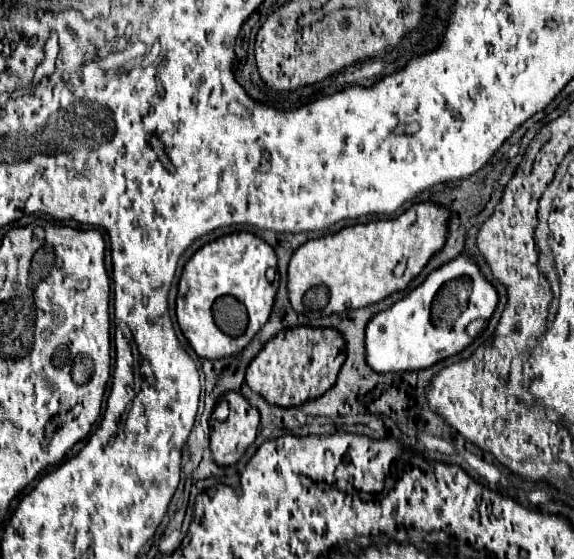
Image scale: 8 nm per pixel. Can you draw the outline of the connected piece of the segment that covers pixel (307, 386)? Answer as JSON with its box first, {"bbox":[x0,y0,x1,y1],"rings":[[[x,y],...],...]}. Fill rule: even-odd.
{"bbox":[248,327,344,407],"rings":[[[290,327],[272,337],[248,367],[250,389],[278,407],[298,407],[326,393],[344,365],[344,337],[334,327]]]}

